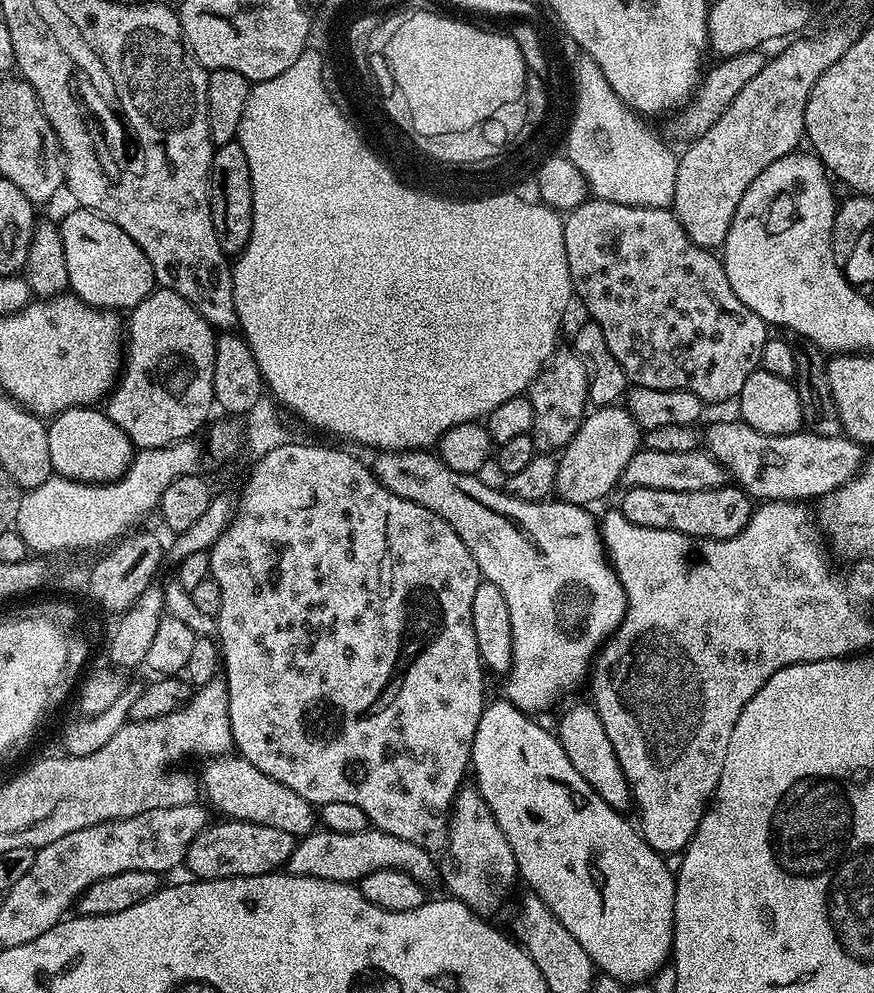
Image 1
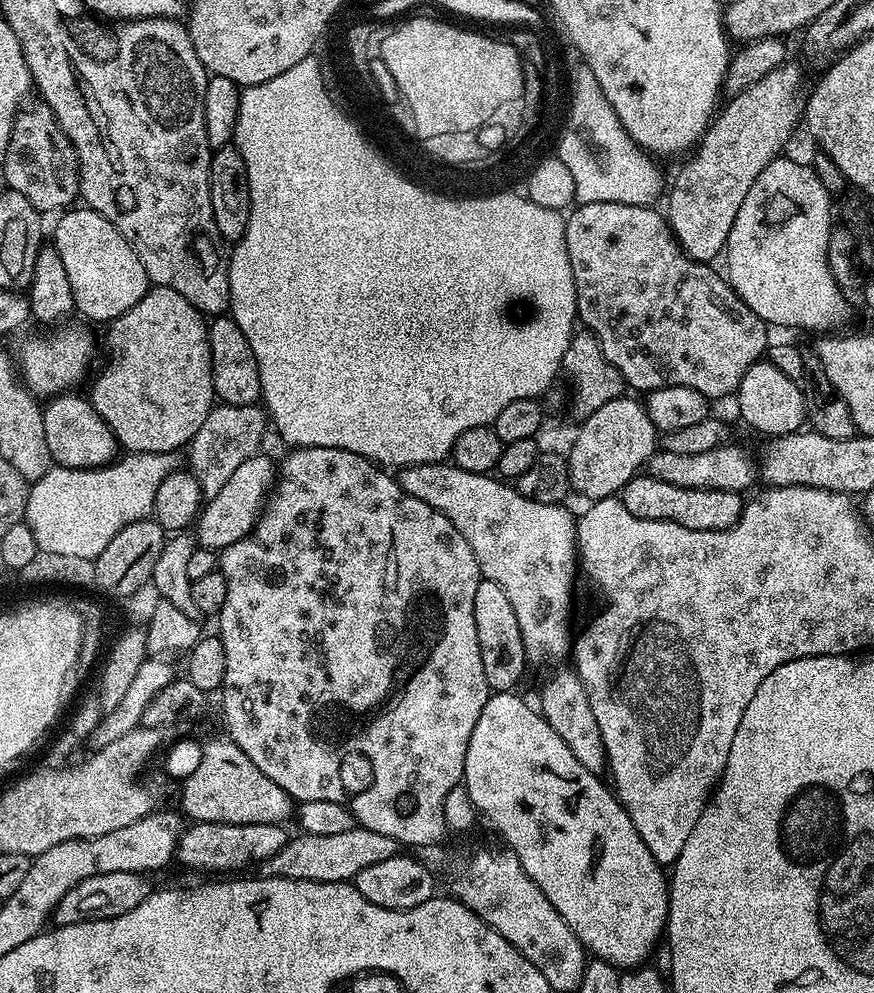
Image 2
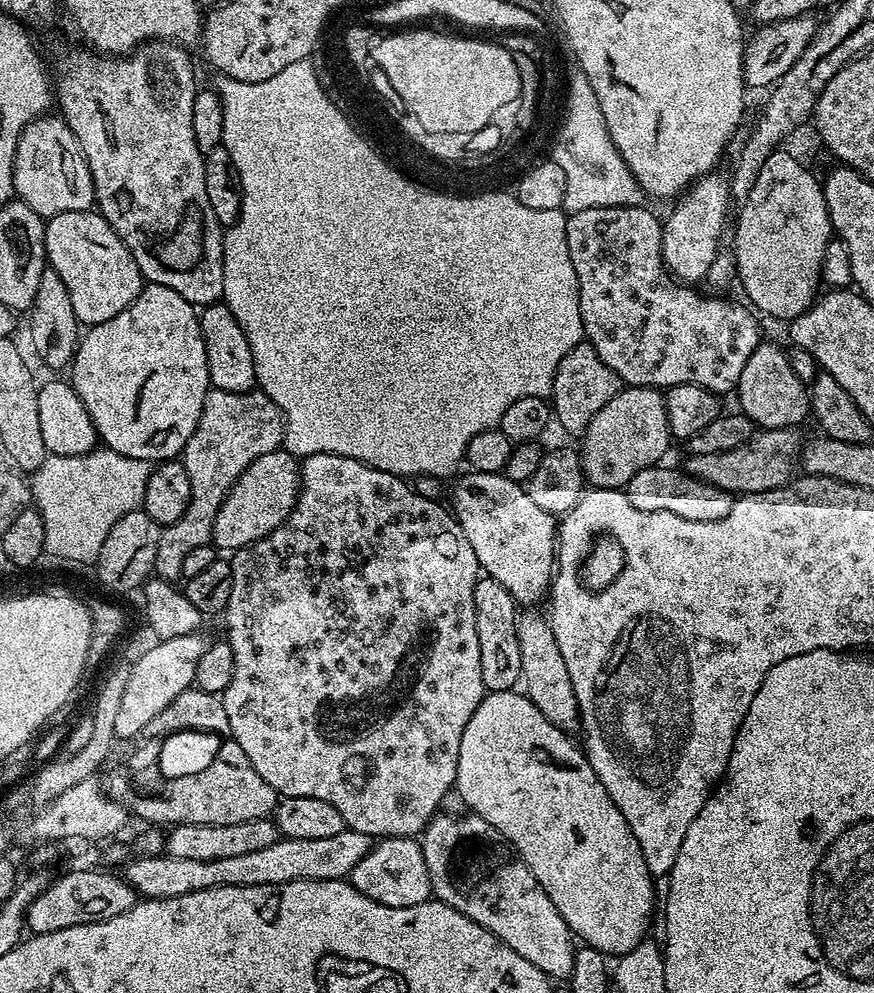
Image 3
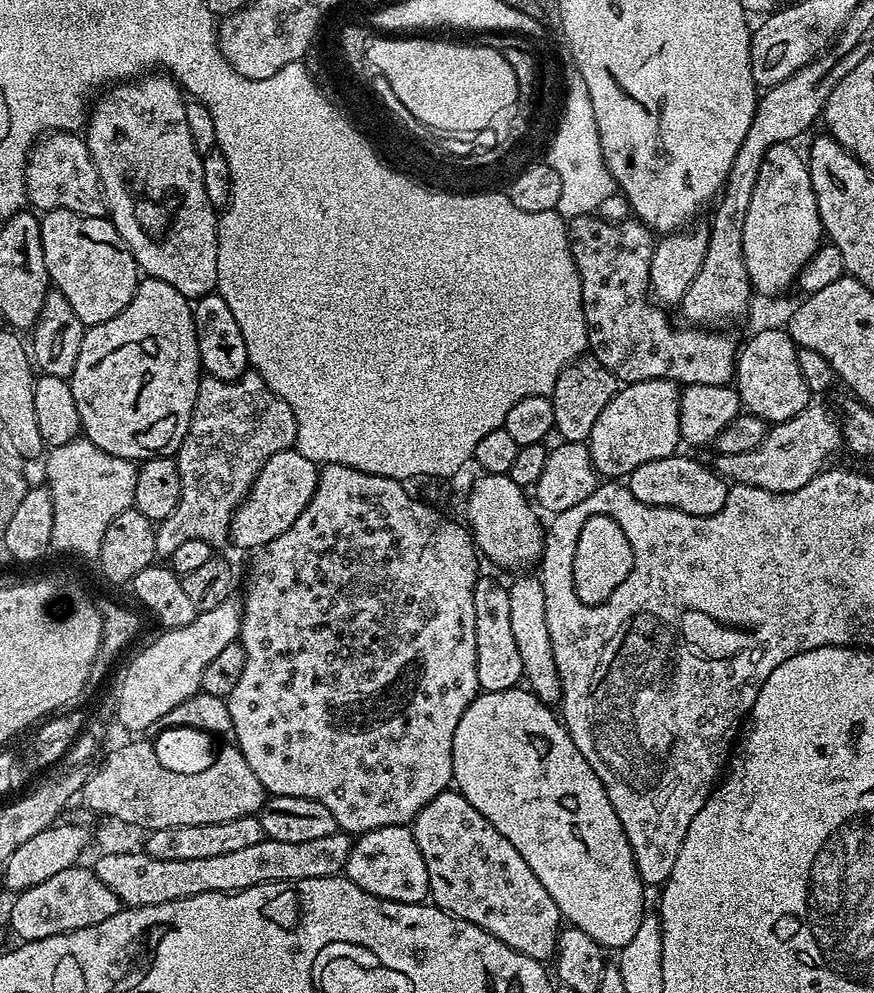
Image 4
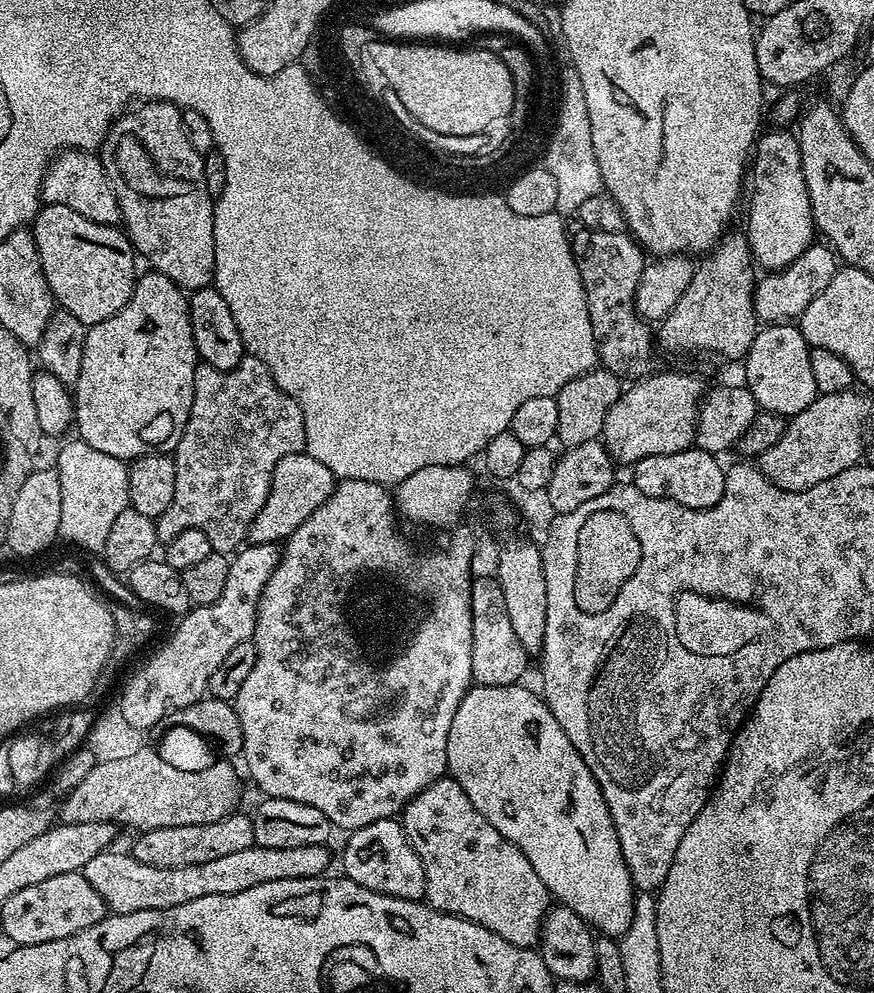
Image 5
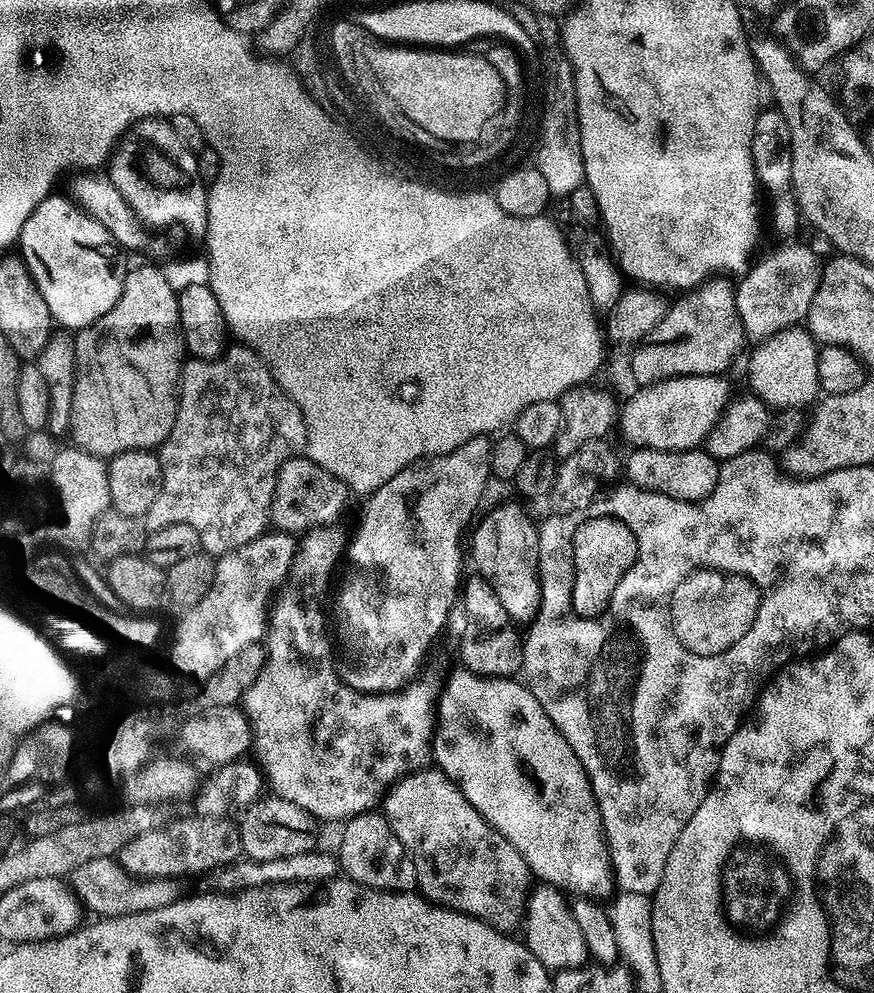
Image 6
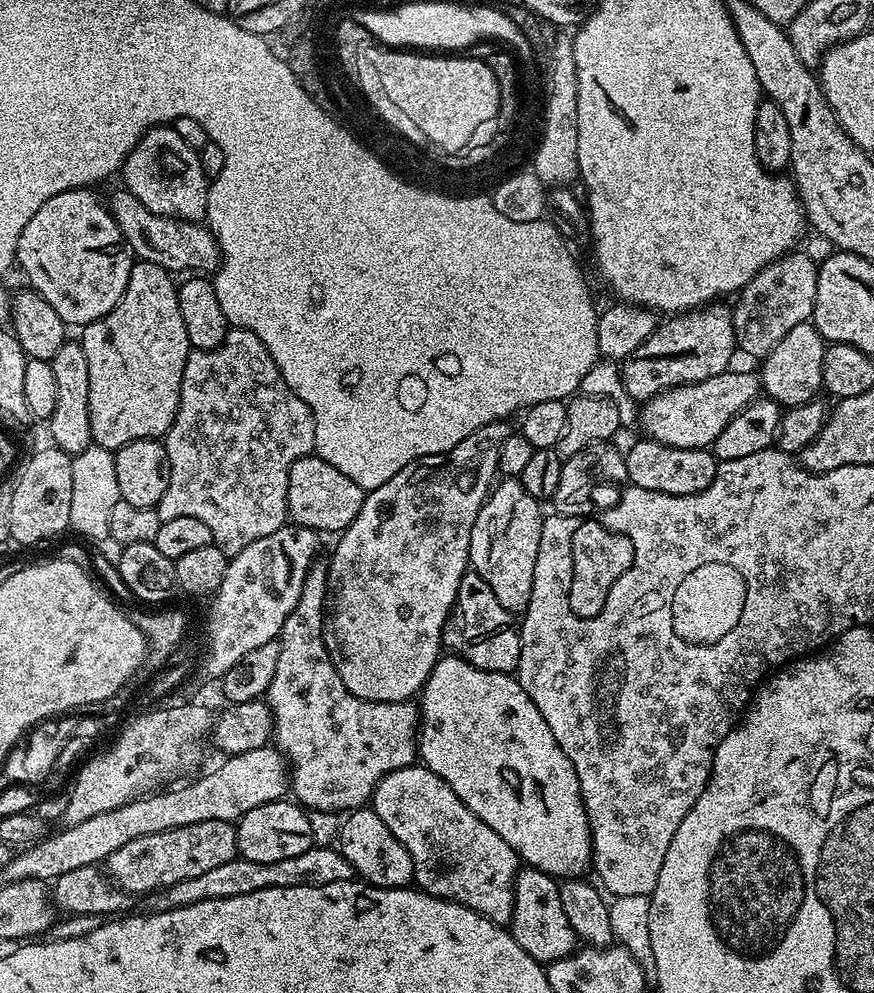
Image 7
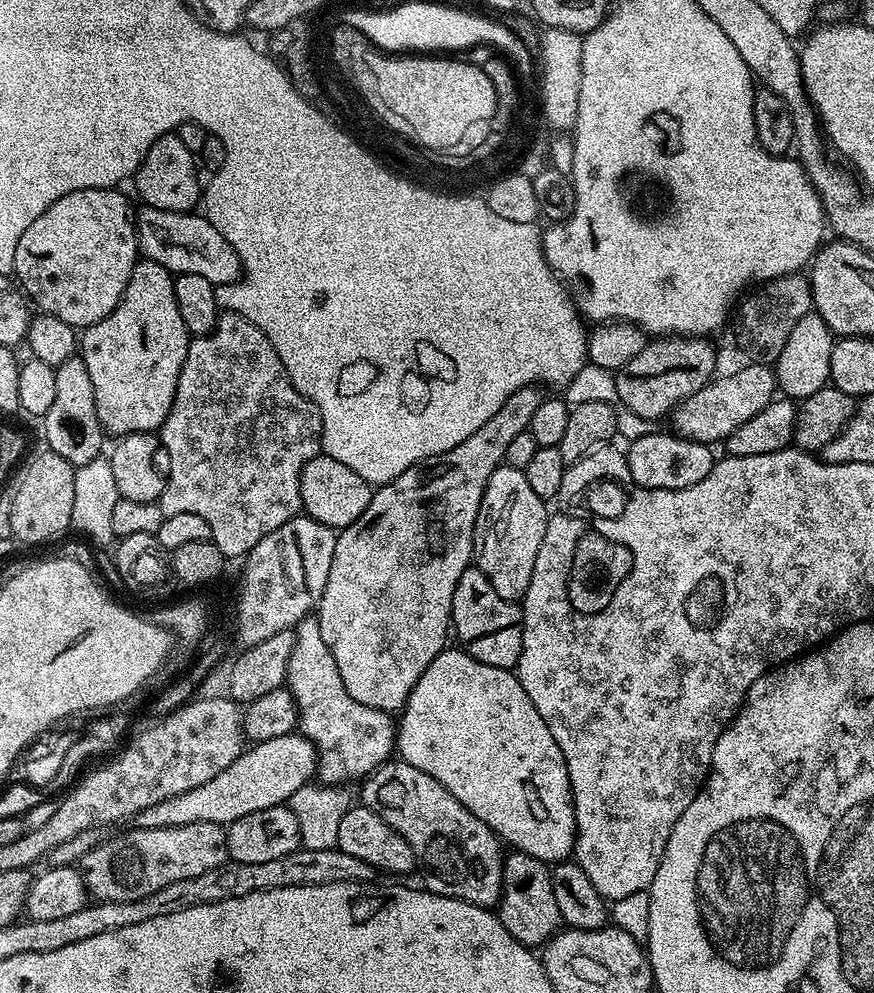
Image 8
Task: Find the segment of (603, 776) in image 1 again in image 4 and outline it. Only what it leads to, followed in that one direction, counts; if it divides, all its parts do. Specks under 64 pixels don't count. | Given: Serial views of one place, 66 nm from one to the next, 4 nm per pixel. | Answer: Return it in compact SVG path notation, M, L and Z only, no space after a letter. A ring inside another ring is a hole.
M520 574L513 584L507 585L510 594L510 627L518 655L522 657L523 679L527 687L546 705L560 703L560 679L558 666L554 662L554 646L550 646L550 630L546 627L546 594L542 590L539 575ZM528 680L528 681L527 681Z

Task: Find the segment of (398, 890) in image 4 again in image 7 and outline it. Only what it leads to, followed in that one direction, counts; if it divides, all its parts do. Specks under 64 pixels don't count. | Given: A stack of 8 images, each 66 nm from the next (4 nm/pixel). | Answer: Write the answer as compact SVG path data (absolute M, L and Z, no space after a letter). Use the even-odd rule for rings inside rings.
M371 807L349 811L343 820L338 828L338 850L363 883L376 888L407 888L413 883L416 871L406 846L402 846L402 842L390 834L390 826L386 826L386 822L382 822Z

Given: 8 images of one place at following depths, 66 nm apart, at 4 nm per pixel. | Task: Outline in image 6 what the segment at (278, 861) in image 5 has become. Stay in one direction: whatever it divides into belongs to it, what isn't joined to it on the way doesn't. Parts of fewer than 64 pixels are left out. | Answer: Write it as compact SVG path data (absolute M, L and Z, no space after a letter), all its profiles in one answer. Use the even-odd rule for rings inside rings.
M107 856L106 858L90 858L74 870L70 877L70 886L79 897L83 907L88 908L100 918L109 916L125 916L126 914L142 914L146 910L162 910L162 906L170 906L181 899L181 881L168 878L141 878L127 871L119 859Z

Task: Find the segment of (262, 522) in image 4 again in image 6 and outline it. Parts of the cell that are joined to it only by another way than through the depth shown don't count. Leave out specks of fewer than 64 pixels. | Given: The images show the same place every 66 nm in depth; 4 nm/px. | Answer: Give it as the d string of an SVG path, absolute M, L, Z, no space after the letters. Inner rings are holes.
M303 455L287 460L276 479L276 489L272 499L270 524L273 529L289 534L303 534L310 528L319 528L333 523L332 520L348 504L350 489L334 474L322 470L313 460Z

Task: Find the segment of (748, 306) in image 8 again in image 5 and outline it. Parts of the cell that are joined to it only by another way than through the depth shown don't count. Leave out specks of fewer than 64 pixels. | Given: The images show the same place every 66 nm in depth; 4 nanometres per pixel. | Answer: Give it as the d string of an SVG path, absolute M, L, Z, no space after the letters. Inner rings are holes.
M813 242L794 262L785 268L778 268L761 275L756 281L756 290L752 294L752 306L756 311L757 321L765 325L795 321L826 290L830 278L834 278L838 267L838 257L831 247L824 242Z

